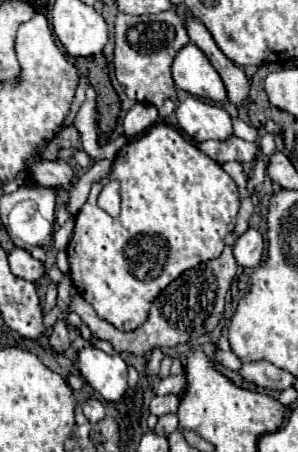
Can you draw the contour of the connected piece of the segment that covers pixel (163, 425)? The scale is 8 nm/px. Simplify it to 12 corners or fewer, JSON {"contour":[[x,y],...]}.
{"contour":[[177,414],[159,416],[153,432],[169,436],[177,430]]}

